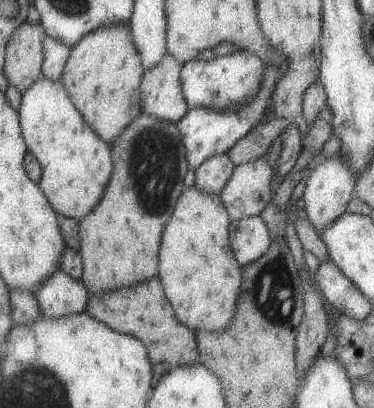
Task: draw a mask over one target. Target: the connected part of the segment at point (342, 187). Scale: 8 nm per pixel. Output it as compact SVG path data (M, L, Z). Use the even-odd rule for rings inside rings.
M341 156L321 157L321 161L317 163L315 169L311 171L309 179L307 179L307 185L305 185L302 196L306 203L307 219L315 227L317 233L321 233L327 225L331 225L343 213L347 213L348 203L355 196L356 180L355 171L341 159Z

